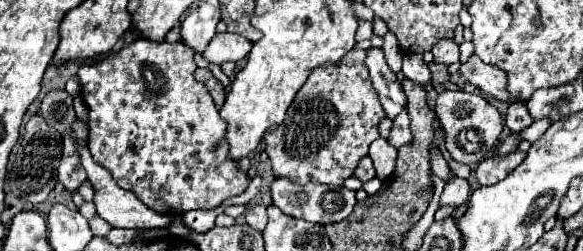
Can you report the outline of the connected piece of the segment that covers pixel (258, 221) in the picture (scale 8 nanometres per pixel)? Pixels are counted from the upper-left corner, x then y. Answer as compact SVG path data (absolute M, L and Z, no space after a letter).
M254 205L252 209L246 211L246 223L250 227L256 227L258 231L264 231L266 223L268 223L268 215L266 215L266 207L264 205Z

